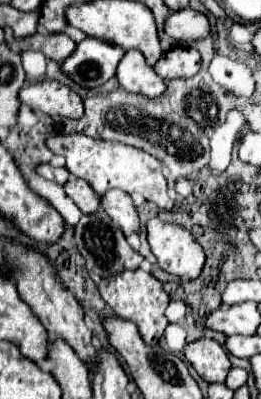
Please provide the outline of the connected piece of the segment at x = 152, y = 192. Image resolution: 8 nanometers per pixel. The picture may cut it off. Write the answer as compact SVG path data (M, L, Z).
M52 135L48 137L48 149L54 155L66 157L66 169L78 177L90 183L90 187L104 195L110 189L122 189L124 193L140 193L146 201L156 203L160 209L172 209L174 201L168 197L168 183L162 173L162 163L148 155L146 151L140 151L136 147L128 147L116 141L104 141L104 139L92 139L86 135Z

